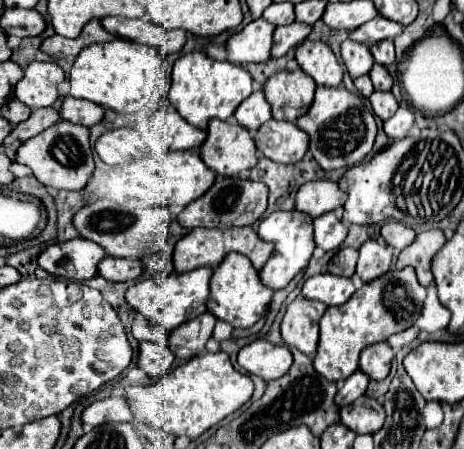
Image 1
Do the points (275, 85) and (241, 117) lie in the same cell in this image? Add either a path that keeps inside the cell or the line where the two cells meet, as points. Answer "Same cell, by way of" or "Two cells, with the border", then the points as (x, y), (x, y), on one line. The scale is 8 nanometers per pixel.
Two cells, with the border (260, 87), (261, 90), (264, 92), (264, 95), (266, 96), (268, 103), (270, 104), (273, 118)

